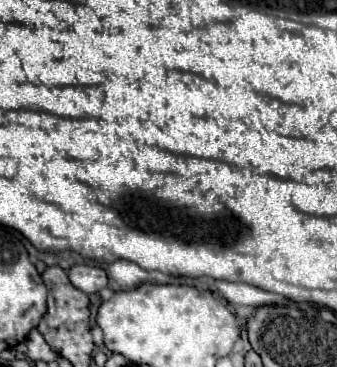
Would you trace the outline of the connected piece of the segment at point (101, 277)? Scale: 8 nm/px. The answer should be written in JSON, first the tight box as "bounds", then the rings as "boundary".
{"bounds":[68,265,108,295],"boundary":[[[74,265],[68,271],[68,277],[76,289],[82,289],[86,295],[96,293],[98,289],[108,285],[106,271],[102,267],[92,267],[92,265]]]}

